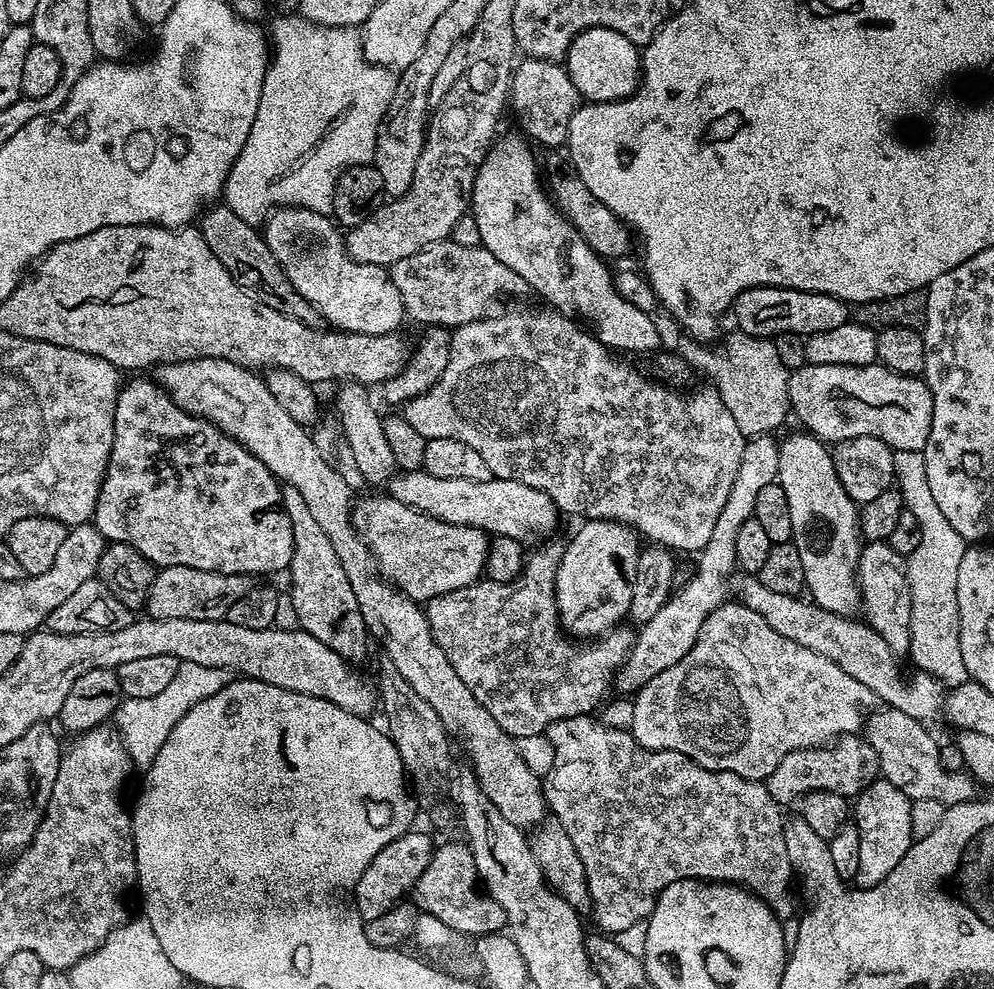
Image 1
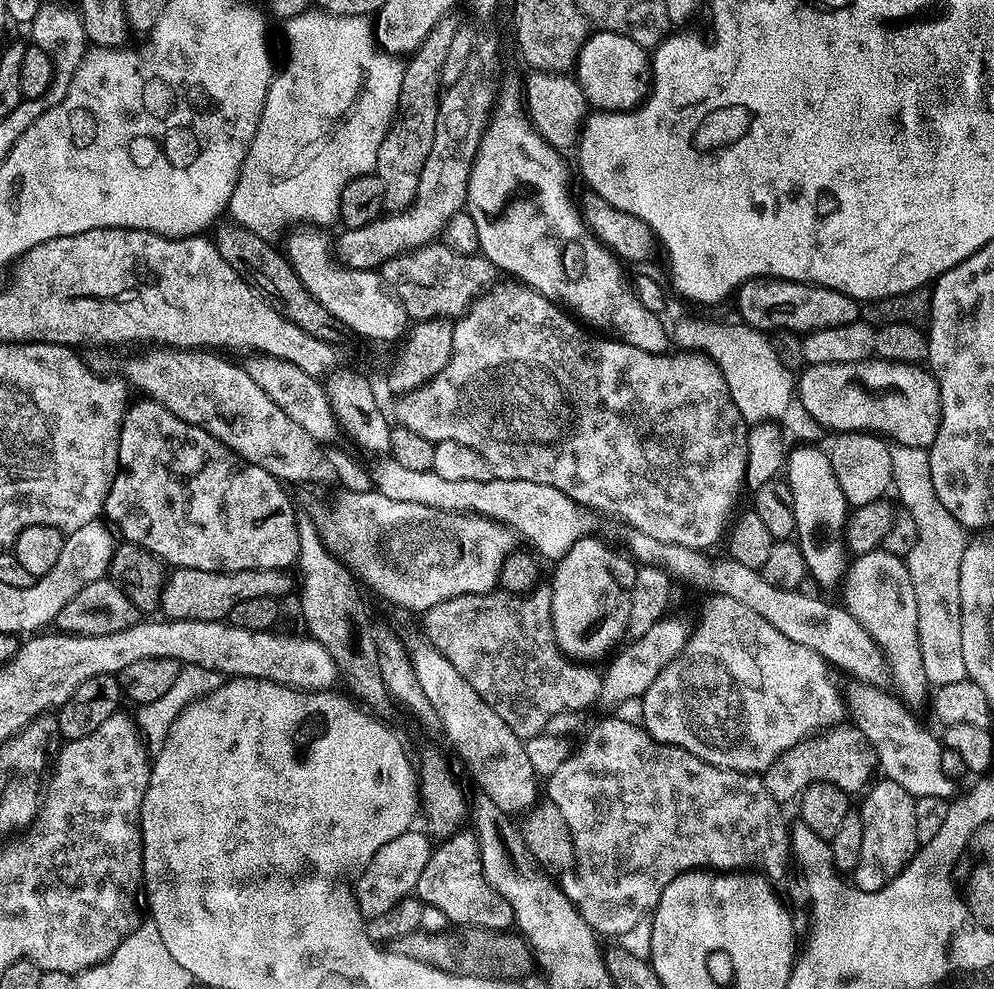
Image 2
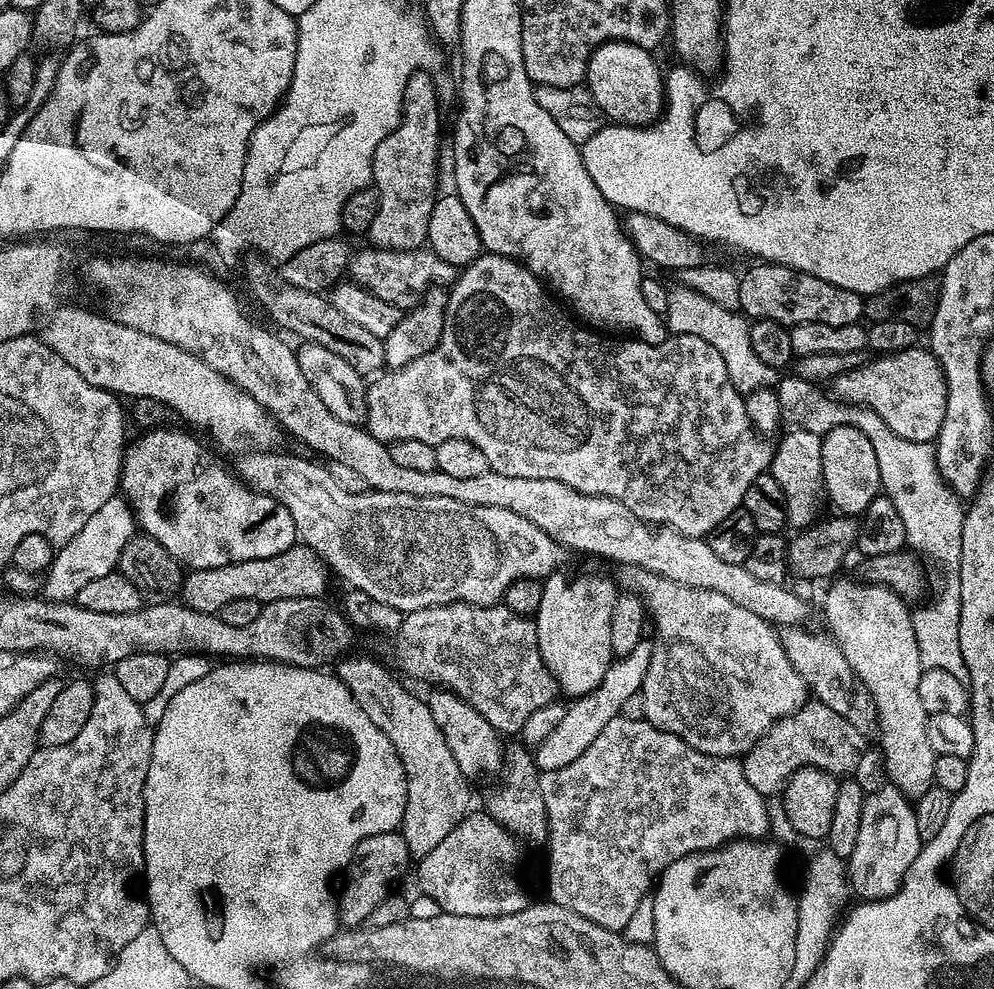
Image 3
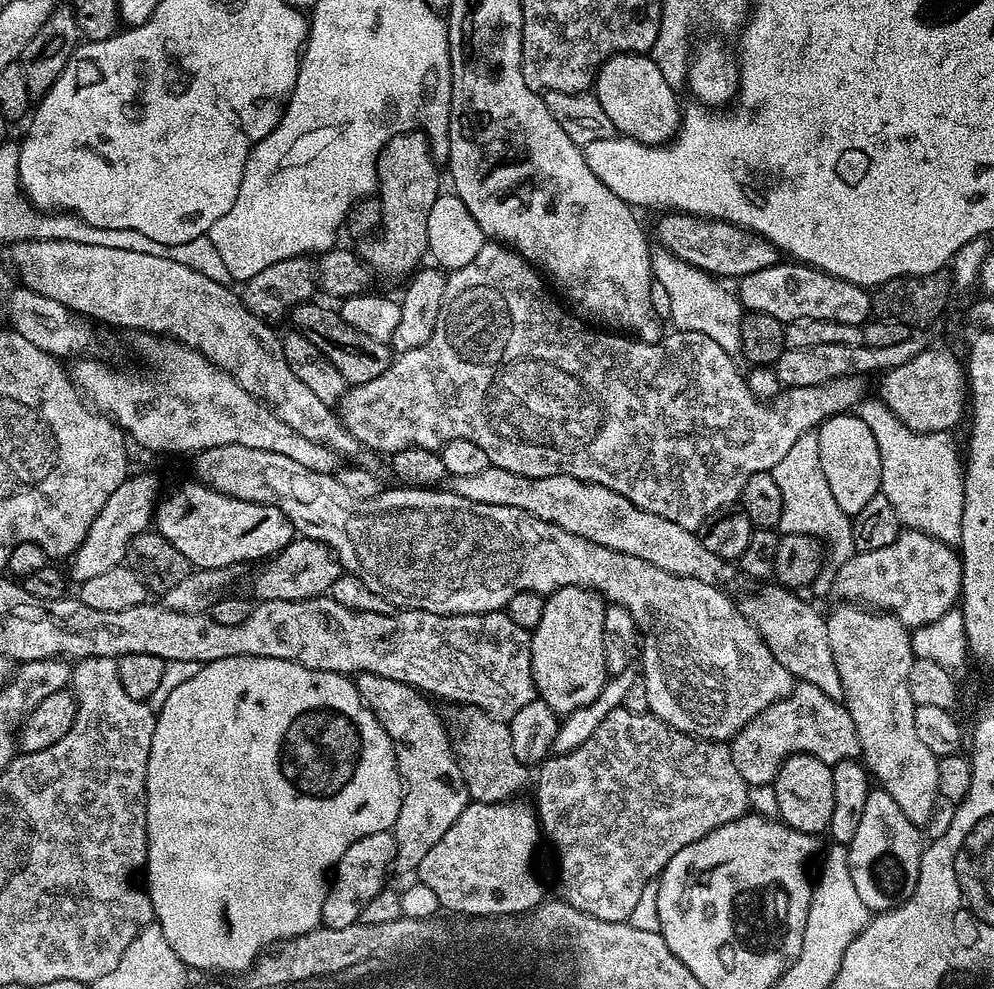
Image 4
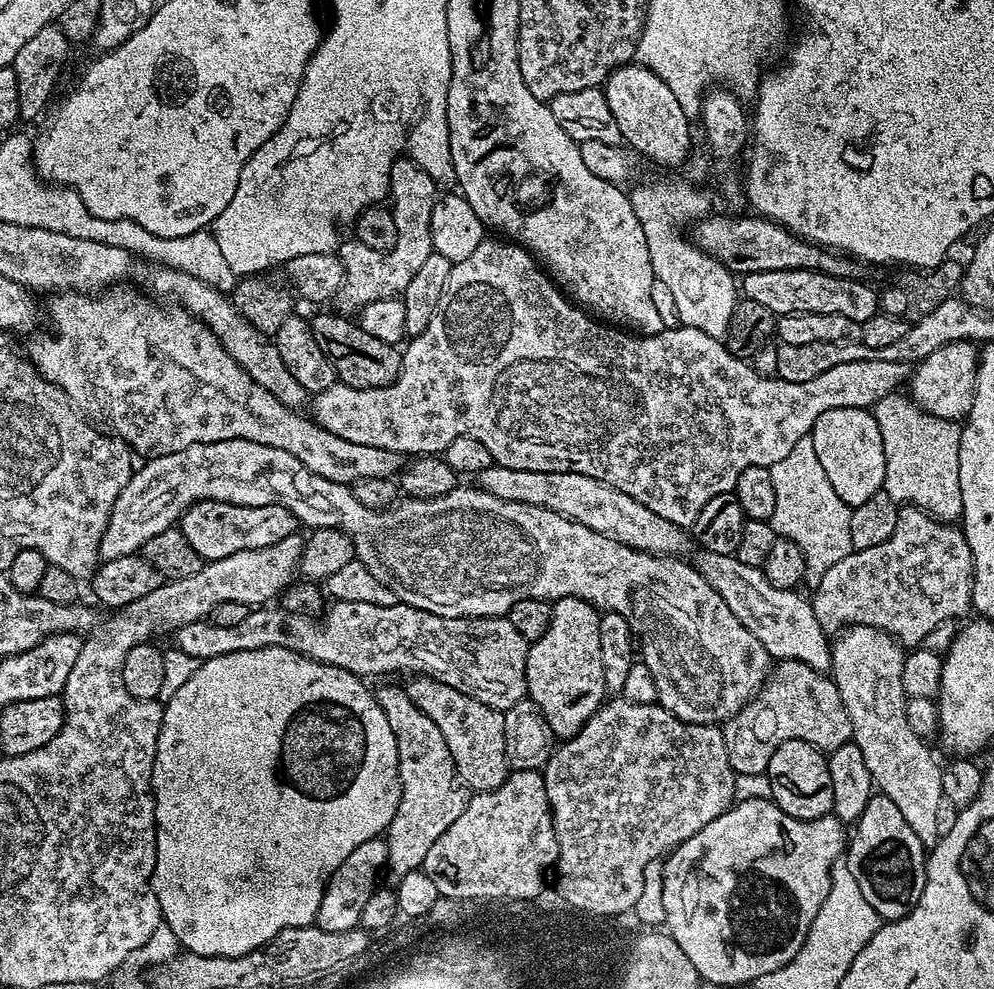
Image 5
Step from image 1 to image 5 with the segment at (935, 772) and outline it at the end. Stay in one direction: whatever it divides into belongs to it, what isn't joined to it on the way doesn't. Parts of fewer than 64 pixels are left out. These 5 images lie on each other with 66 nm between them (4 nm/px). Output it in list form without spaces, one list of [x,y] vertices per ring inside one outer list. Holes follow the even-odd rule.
[[[697,551],[694,566],[722,594],[722,602],[730,606],[734,618],[766,646],[773,661],[797,660],[814,670],[827,673],[832,666],[832,646],[829,633],[822,630],[818,618],[814,618],[811,599],[807,595],[799,596],[799,591],[791,588],[779,588],[768,581],[763,568],[746,566],[738,558],[726,554],[714,554]]]

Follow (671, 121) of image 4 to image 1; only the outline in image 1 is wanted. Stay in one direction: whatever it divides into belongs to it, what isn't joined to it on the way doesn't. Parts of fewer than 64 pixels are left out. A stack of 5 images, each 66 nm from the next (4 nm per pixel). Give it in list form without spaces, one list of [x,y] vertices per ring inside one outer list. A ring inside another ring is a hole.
[[[591,28],[574,38],[566,57],[566,67],[568,77],[574,82],[574,86],[579,90],[585,101],[594,104],[605,104],[615,100],[625,100],[628,96],[633,96],[637,88],[640,87],[642,52],[637,45],[630,42],[630,38],[622,38],[622,34],[618,34],[614,30]]]

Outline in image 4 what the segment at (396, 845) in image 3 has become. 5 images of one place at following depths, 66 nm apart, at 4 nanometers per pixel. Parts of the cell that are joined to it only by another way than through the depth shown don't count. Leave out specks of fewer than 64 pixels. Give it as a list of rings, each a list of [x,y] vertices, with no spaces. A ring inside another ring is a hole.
[[[391,831],[378,834],[366,834],[366,838],[358,838],[346,854],[337,862],[330,877],[326,902],[322,908],[323,927],[341,928],[357,923],[366,910],[374,894],[378,894],[386,887],[384,880],[388,871],[393,871],[396,863],[396,837]]]

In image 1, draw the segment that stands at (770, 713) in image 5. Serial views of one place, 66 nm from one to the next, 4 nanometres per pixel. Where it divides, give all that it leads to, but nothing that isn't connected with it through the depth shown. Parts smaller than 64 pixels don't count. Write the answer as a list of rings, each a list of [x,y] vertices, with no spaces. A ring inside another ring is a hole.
[[[853,734],[851,736],[841,736],[831,746],[821,746],[818,748],[803,748],[797,752],[786,754],[782,762],[768,776],[766,787],[768,793],[776,799],[777,804],[787,806],[799,801],[810,792],[833,792],[845,798],[855,798],[871,786],[881,775],[880,759],[878,754],[870,746],[870,742],[863,735]]]

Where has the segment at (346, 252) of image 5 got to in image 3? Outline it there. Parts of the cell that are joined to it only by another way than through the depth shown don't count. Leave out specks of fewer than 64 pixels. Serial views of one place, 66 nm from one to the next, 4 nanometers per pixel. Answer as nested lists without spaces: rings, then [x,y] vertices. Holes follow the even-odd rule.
[[[431,71],[416,72],[406,82],[404,114],[400,125],[374,150],[372,184],[378,194],[378,218],[366,234],[371,247],[394,252],[411,252],[428,239],[428,223],[438,199],[436,159],[440,156],[440,110],[436,106],[436,86]]]

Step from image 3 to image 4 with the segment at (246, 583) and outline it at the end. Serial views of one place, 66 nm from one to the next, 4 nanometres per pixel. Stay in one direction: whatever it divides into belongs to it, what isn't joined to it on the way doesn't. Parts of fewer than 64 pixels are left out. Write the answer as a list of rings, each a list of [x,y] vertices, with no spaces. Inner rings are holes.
[[[305,536],[293,538],[261,568],[264,569],[257,574],[256,581],[252,584],[253,593],[251,592],[257,601],[312,600],[315,596],[327,596],[342,575],[340,560],[333,554],[331,548]]]

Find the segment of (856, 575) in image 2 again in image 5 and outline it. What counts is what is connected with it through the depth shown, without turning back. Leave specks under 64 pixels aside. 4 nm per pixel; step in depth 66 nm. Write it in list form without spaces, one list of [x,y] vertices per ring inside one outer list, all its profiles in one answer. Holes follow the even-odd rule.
[[[853,624],[845,627],[831,641],[832,666],[830,675],[838,686],[838,694],[842,698],[842,706],[846,706],[846,714],[850,714],[852,723],[852,740],[862,750],[862,759],[866,762],[866,770],[870,770],[873,785],[894,806],[898,806],[902,818],[918,834],[918,838],[926,846],[931,846],[940,839],[938,834],[938,805],[944,797],[942,790],[942,764],[932,757],[928,744],[920,739],[910,728],[906,720],[907,699],[903,690],[902,676],[906,657],[905,649],[899,639],[885,632],[883,628],[871,628],[865,624]]]

